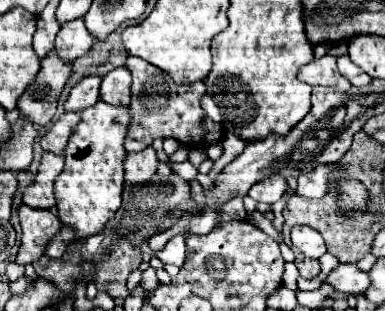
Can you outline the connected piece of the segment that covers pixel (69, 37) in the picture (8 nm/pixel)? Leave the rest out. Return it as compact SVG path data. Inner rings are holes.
M84 18L72 20L62 24L58 36L56 36L56 52L62 60L66 62L74 62L76 58L84 56L94 44L94 38L90 36L90 32L84 26Z

